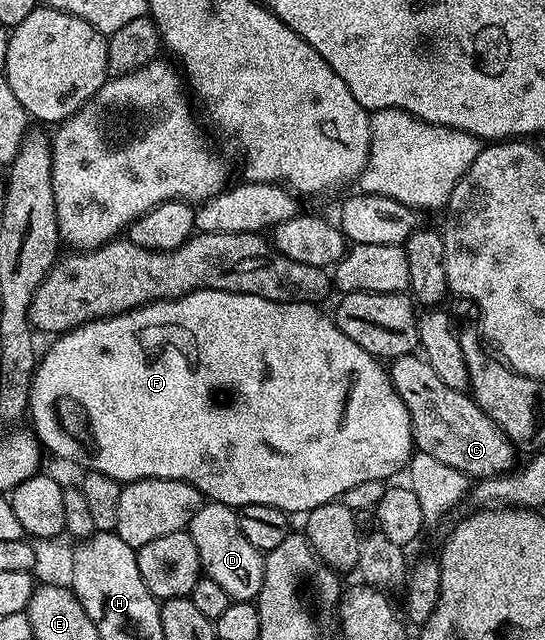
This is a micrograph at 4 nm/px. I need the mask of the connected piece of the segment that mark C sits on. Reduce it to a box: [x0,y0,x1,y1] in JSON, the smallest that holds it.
[387,354,514,481]

